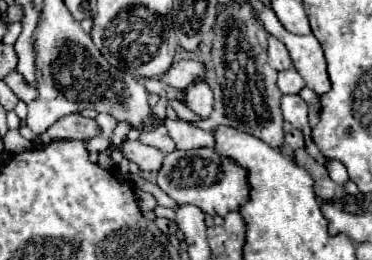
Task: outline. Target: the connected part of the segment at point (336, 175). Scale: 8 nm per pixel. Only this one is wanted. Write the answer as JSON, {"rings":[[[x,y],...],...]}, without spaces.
{"rings":[[[327,158],[327,162],[323,164],[325,166],[325,170],[329,172],[329,178],[333,180],[333,182],[337,182],[337,184],[345,184],[347,180],[349,180],[349,176],[347,176],[347,170],[345,170],[345,166],[339,162],[339,160],[329,160]]]}

